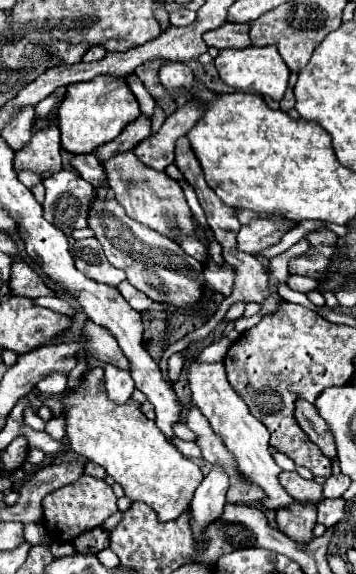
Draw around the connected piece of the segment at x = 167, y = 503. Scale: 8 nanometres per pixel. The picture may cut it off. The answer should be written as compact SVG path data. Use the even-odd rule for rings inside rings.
M91 367L83 377L81 387L73 395L65 395L65 415L71 449L101 465L107 475L123 487L131 501L147 503L161 523L173 521L187 511L193 491L203 481L199 465L183 457L177 447L157 431L155 423L141 413L139 403L129 399L125 407L113 407L113 403L105 399L103 369Z

